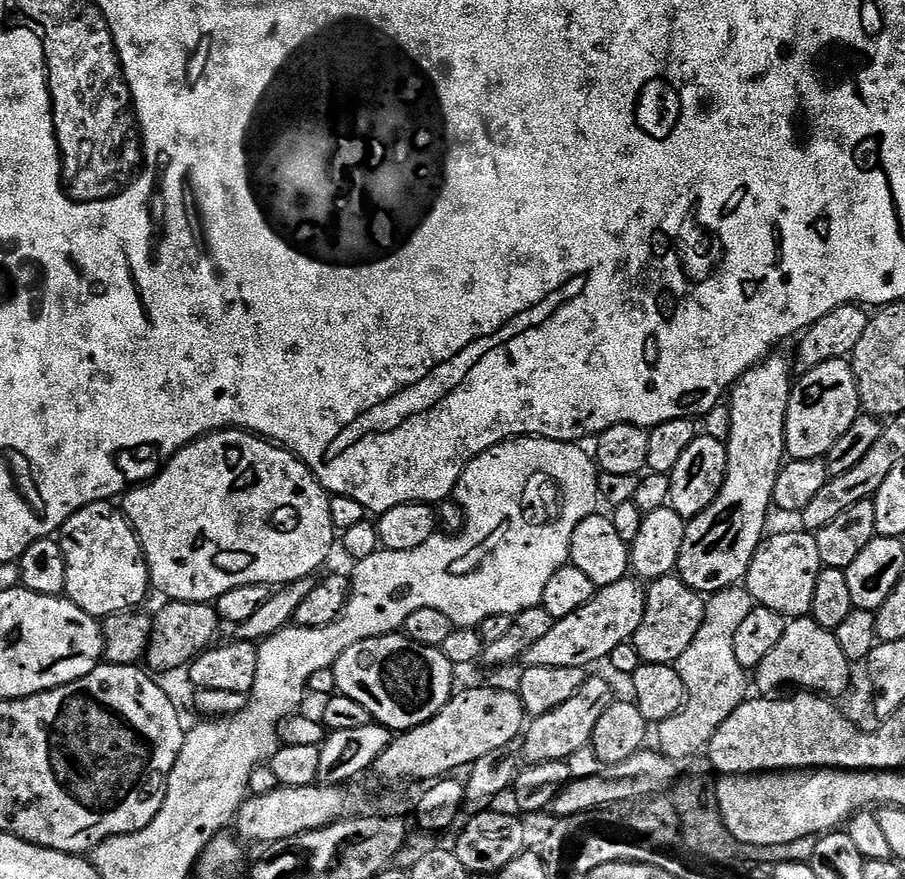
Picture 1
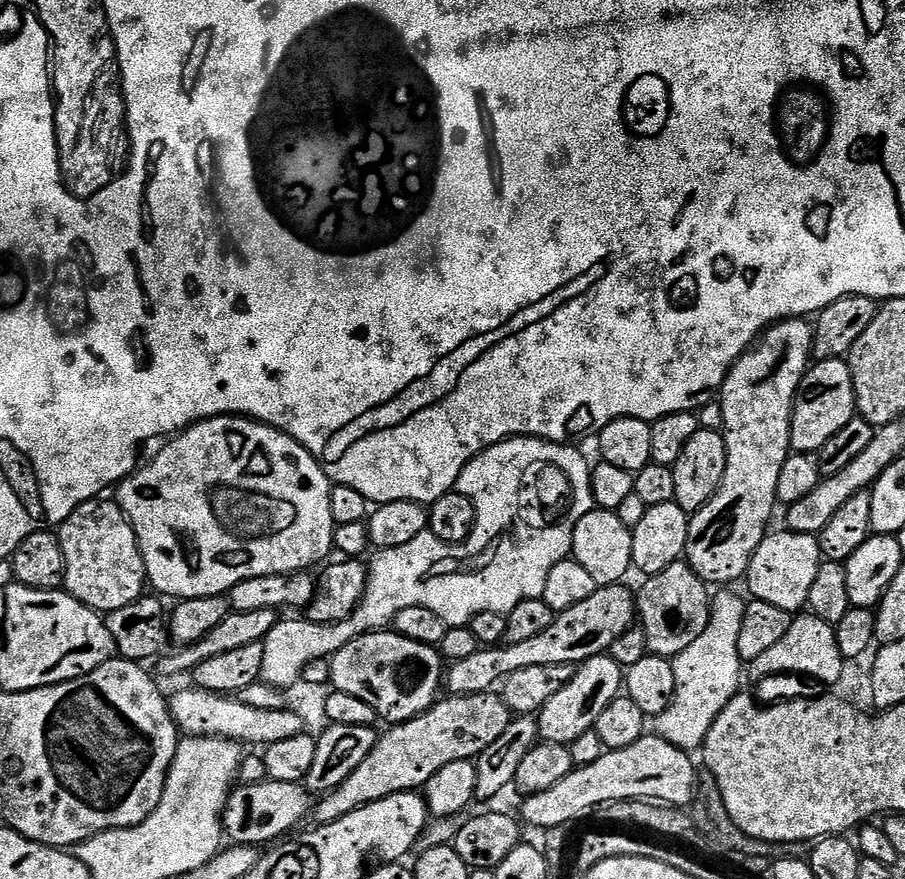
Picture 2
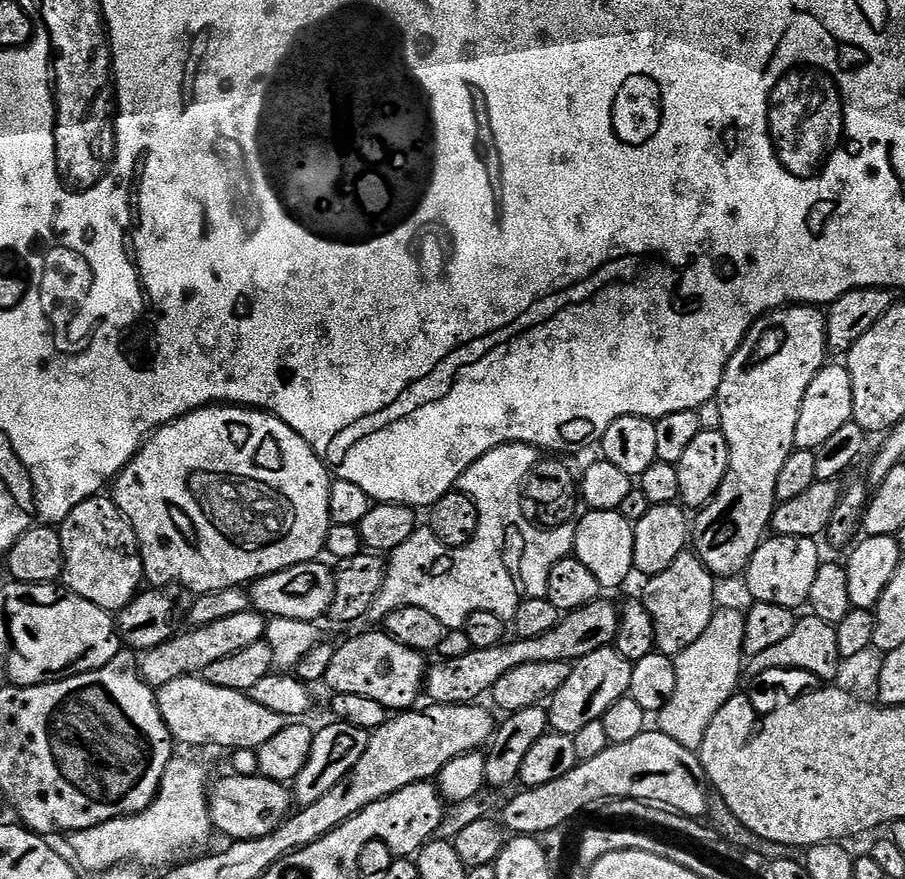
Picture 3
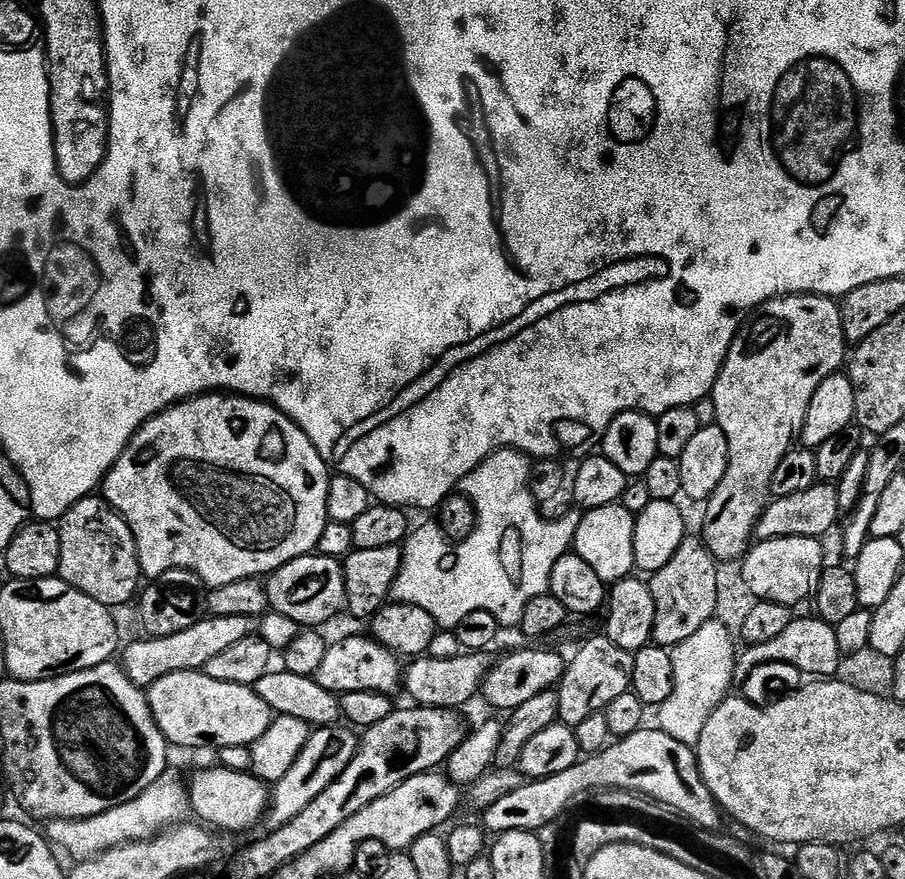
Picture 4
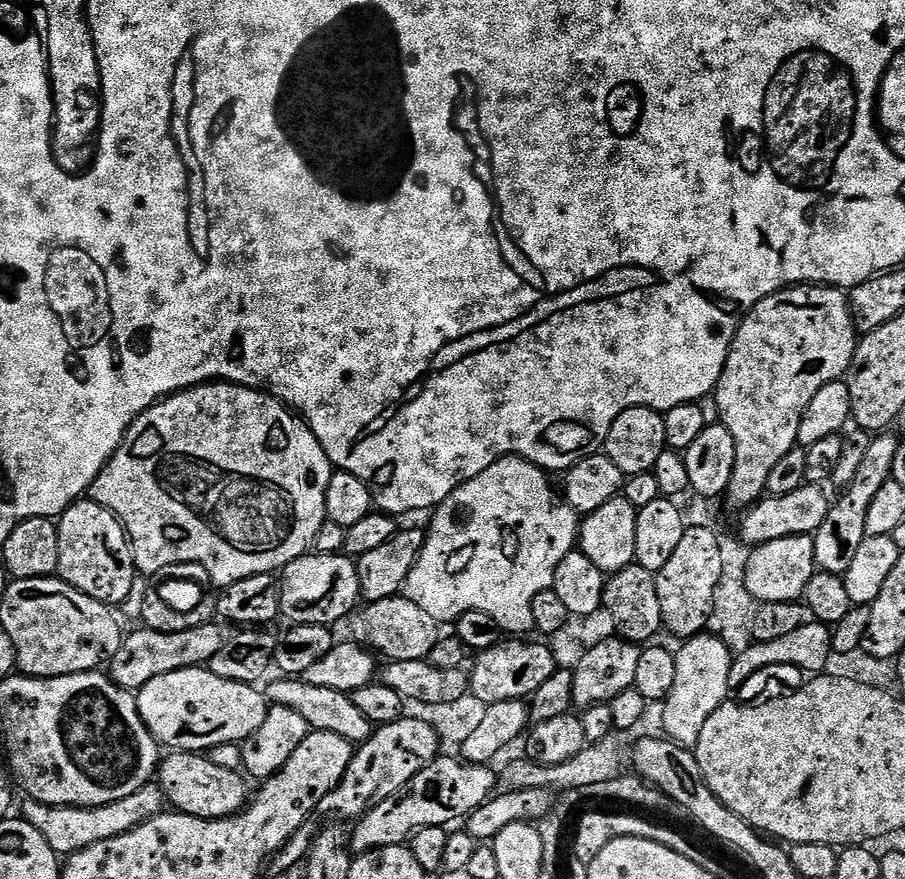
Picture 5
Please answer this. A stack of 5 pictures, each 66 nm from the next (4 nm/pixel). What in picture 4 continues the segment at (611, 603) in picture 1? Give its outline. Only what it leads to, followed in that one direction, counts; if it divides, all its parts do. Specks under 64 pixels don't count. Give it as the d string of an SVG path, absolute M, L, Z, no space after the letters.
M469 652L454 658L434 658L427 654L417 656L403 669L402 688L408 691L413 705L421 708L462 710L470 698L481 695L484 679L492 669L493 657L488 652Z

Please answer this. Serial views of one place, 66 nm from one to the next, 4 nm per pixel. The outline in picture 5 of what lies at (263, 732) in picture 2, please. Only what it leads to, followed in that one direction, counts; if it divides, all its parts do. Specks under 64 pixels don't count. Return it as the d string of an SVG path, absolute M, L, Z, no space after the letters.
M207 667L158 674L136 693L142 722L157 744L172 752L207 753L223 744L240 744L266 722L270 704L259 687L218 678Z

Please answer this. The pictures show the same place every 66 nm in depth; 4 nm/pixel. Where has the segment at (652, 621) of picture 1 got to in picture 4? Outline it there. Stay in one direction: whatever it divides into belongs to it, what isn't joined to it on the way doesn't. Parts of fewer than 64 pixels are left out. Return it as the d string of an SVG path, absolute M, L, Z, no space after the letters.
M685 535L682 546L678 546L674 558L670 558L670 562L662 566L662 570L651 573L650 587L654 598L652 639L661 648L669 650L677 648L679 644L686 642L686 638L698 634L698 630L702 630L702 626L706 626L706 622L715 617L718 602L718 561L712 557L710 550L704 545L699 535Z

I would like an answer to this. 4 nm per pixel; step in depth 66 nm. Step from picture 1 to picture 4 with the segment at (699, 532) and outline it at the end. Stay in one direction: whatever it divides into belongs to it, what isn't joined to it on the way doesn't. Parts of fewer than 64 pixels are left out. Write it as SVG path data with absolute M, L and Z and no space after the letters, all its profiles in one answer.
M780 296L778 299L770 300L762 305L755 315L747 321L746 326L741 327L736 341L730 346L728 357L724 359L724 367L720 370L720 376L716 380L716 385L713 386L710 393L710 399L714 402L714 410L716 411L715 423L722 430L722 434L726 434L726 442L728 443L726 478L722 478L722 482L718 484L718 490L714 490L714 494L706 502L705 508L708 509L704 512L704 532L702 531L704 545L708 547L710 554L716 561L736 562L747 553L754 540L756 523L760 521L762 514L768 509L770 503L774 470L778 470L778 462L782 462L782 458L786 458L786 454L794 446L794 441L798 436L798 429L804 423L804 415L810 404L810 398L814 396L814 390L826 378L837 375L845 367L846 352L844 356L844 348L846 349L846 341L844 339L844 328L840 325L840 305L835 299L827 296Z

